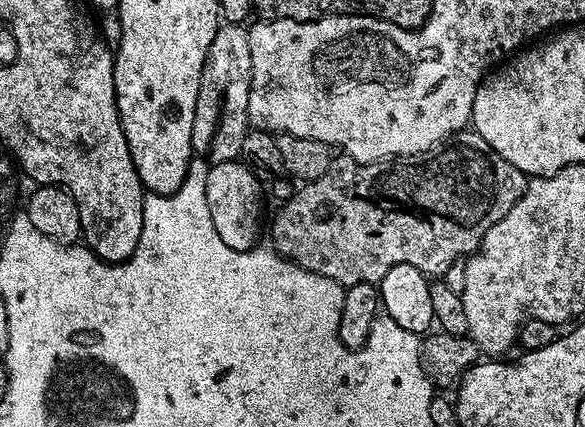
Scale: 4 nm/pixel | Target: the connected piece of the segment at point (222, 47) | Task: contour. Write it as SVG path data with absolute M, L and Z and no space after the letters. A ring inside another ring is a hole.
M222 22L215 33L215 41L211 41L211 49L207 49L207 57L203 65L203 73L199 81L199 101L195 101L195 121L191 125L191 145L193 154L199 160L206 159L206 164L232 163L240 156L245 132L250 130L247 101L251 87L251 45L249 32L237 23Z

